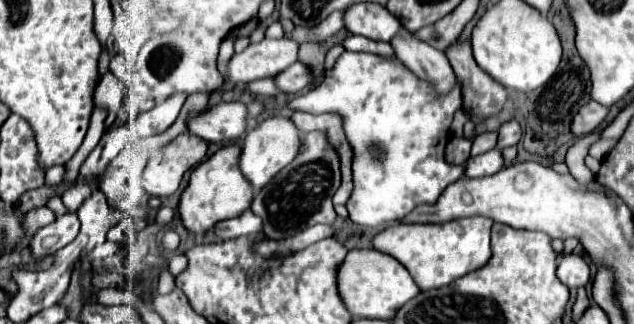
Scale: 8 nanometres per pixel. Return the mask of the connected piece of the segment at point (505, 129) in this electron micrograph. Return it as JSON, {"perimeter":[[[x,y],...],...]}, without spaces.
{"perimeter":[[[511,120],[511,122],[507,122],[507,124],[503,124],[503,126],[499,128],[499,142],[497,142],[497,146],[499,146],[499,148],[515,146],[515,144],[521,140],[521,134],[523,134],[521,124],[519,124],[517,120]]]}

